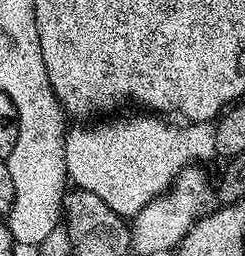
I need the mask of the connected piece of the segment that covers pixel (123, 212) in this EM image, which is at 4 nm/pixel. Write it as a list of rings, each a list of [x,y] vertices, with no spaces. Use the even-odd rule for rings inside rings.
[[[142,115],[146,117],[126,117],[123,121],[110,121],[114,119],[106,119],[103,125],[90,125],[94,123],[86,123],[83,129],[74,129],[72,128],[65,134],[65,143],[64,143],[64,163],[66,164],[66,175],[67,178],[77,188],[83,189],[84,191],[92,192],[97,198],[102,199],[104,203],[111,209],[112,212],[117,213],[119,217],[123,219],[133,219],[137,217],[140,210],[143,209],[148,203],[152,203],[152,199],[156,199],[159,197],[161,193],[165,193],[167,189],[170,188],[170,184],[173,183],[174,180],[178,177],[178,174],[182,172],[183,169],[187,168],[191,163],[197,162],[194,161],[198,157],[198,141],[194,137],[190,137],[194,133],[195,126],[190,123],[174,123],[178,125],[169,125],[169,120],[163,119],[158,115]],[[126,141],[130,143],[130,141],[142,141],[142,173],[140,173],[140,177],[138,177],[138,205],[134,205],[134,197],[132,195],[128,195],[128,199],[126,199]]]

